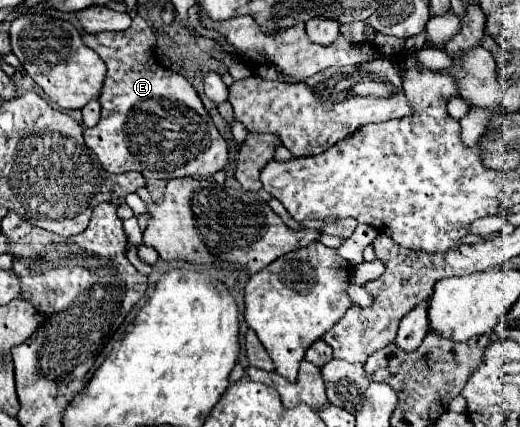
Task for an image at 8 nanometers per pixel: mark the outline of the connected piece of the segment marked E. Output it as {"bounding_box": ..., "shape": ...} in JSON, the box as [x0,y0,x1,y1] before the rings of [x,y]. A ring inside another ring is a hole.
{"bounding_box":[82,16,228,180],"shape":[[[134,16],[132,26],[124,32],[100,32],[100,34],[82,34],[82,40],[92,48],[106,64],[106,82],[100,94],[102,118],[98,126],[84,130],[84,140],[88,148],[100,158],[102,166],[112,174],[122,174],[136,170],[144,178],[154,180],[172,180],[172,178],[204,178],[222,170],[228,162],[226,140],[216,130],[210,114],[206,112],[194,86],[180,74],[164,68],[156,58],[156,36],[154,30],[146,24],[144,18]]]}

